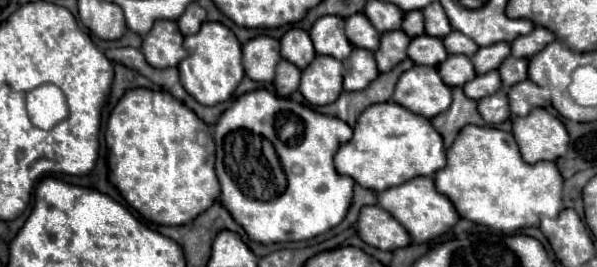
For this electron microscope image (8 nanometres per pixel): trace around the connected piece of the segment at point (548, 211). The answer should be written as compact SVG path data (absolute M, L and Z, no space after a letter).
M467 125L457 135L455 143L447 149L447 167L437 171L433 175L433 181L437 185L437 191L449 197L457 213L473 223L491 227L501 233L515 233L517 229L525 227L538 227L541 230L543 223L549 223L551 219L557 219L562 211L563 177L555 163L551 161L539 161L535 165L529 165L521 159L517 143L511 133L491 129L491 127L477 127Z

